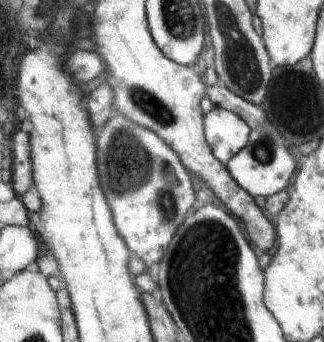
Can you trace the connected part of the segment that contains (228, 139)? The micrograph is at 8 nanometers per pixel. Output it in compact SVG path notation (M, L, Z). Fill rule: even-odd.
M213 107L206 114L206 140L224 165L250 142L249 125L241 116L227 109Z

